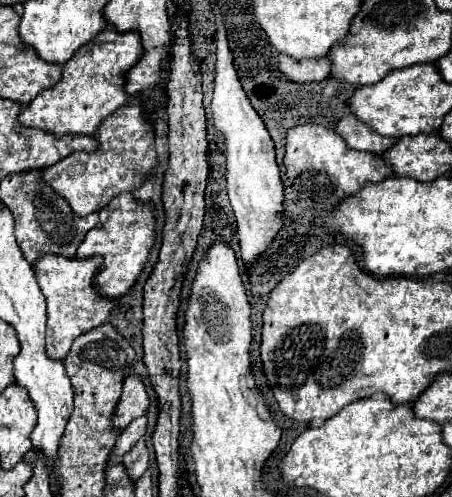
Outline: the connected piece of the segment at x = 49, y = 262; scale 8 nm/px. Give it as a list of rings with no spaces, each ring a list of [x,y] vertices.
[[[43,255],[39,263],[33,265],[39,287],[47,299],[47,355],[51,359],[65,359],[71,343],[79,335],[109,321],[109,315],[117,303],[101,297],[95,289],[93,279],[101,265],[103,261],[99,257],[67,259],[61,255]]]

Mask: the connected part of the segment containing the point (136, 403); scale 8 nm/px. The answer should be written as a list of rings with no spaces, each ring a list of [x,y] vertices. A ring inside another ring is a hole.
[[[131,373],[125,379],[123,395],[121,395],[121,401],[119,401],[115,417],[113,417],[115,427],[125,429],[133,419],[145,415],[149,405],[151,405],[151,399],[149,399],[149,393],[145,389],[145,383],[143,383],[141,375]]]

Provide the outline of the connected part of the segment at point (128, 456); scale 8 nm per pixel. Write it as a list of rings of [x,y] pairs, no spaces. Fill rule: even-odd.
[[[139,439],[135,443],[135,447],[123,455],[123,465],[125,465],[125,469],[127,469],[127,473],[133,481],[139,479],[147,471],[147,467],[149,467],[149,447],[147,447],[145,439]]]

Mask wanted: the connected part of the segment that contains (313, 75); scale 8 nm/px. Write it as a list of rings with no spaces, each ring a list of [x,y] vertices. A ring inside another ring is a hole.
[[[279,55],[279,71],[285,73],[295,83],[313,83],[331,77],[331,59],[291,59],[287,55]]]

